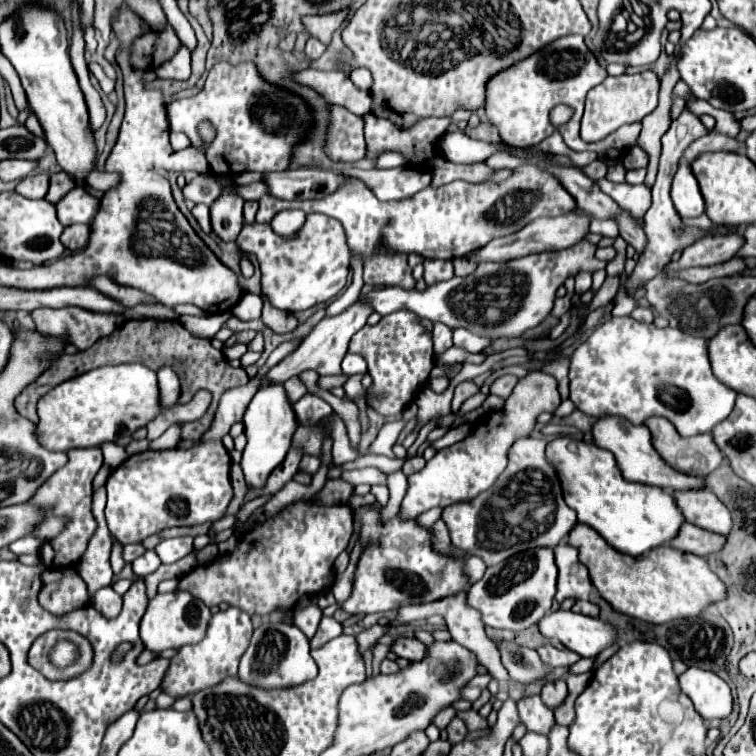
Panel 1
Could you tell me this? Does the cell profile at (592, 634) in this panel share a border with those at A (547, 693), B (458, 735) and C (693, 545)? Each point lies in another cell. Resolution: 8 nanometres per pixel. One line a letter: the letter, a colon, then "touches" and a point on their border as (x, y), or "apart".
A: apart
B: apart
C: apart

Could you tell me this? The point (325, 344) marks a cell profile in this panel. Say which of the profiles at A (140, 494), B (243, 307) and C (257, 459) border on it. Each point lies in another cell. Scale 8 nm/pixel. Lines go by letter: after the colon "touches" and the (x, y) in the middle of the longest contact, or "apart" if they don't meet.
A: touches (277, 363)
B: apart
C: touches (271, 383)

